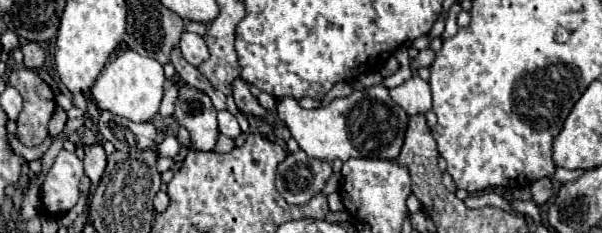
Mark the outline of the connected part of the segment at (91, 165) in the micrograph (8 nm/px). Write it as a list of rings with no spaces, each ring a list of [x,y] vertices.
[[[87,144],[83,148],[85,148],[85,158],[83,158],[85,174],[91,180],[91,194],[93,194],[97,182],[101,180],[101,176],[105,172],[105,150],[101,144]]]

